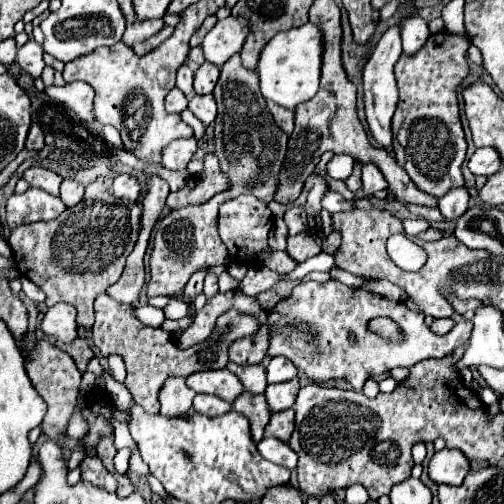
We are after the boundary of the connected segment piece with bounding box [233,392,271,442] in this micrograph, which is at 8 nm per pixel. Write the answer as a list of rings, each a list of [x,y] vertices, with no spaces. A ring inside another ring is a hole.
[[[243,392],[241,396],[235,398],[233,402],[233,410],[241,412],[243,416],[249,418],[251,422],[251,436],[253,442],[259,442],[263,438],[263,430],[269,424],[271,418],[271,410],[267,406],[265,394],[251,394],[251,392]]]

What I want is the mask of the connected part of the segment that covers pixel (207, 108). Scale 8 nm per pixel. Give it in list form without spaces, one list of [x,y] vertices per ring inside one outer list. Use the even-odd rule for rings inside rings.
[[[207,94],[207,96],[193,96],[191,100],[189,100],[189,110],[205,124],[205,126],[209,126],[213,120],[215,120],[215,116],[217,116],[217,104],[215,104],[215,98],[211,96],[211,94]]]

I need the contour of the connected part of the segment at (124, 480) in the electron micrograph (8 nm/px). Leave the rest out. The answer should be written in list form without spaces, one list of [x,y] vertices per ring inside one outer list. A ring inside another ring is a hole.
[[[115,474],[115,476],[117,476],[117,480],[119,480],[119,486],[117,486],[117,494],[119,494],[119,496],[129,496],[129,494],[135,492],[133,482],[131,482],[131,478],[129,478],[127,474]]]

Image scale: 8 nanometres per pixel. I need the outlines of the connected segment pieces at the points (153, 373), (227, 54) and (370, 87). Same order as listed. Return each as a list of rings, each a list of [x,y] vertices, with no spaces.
[[[101,294],[95,300],[95,324],[93,324],[93,342],[95,346],[101,350],[103,356],[109,354],[119,354],[125,360],[127,366],[127,378],[125,378],[125,386],[131,392],[133,400],[143,406],[145,412],[149,414],[159,414],[159,400],[157,394],[163,386],[163,382],[169,376],[191,376],[193,372],[199,370],[217,370],[217,368],[225,368],[229,362],[227,350],[229,346],[245,336],[251,336],[255,330],[259,330],[259,322],[245,312],[237,312],[237,310],[227,310],[217,318],[217,328],[215,332],[209,336],[209,340],[195,344],[187,350],[177,348],[177,344],[173,342],[173,336],[169,332],[163,332],[159,328],[151,328],[145,326],[143,322],[139,322],[133,316],[133,308],[127,304],[119,304],[115,300],[111,300],[107,294]]]
[[[223,18],[219,20],[205,36],[203,40],[203,52],[205,52],[205,60],[215,64],[215,66],[223,66],[233,54],[237,54],[243,46],[243,40],[249,34],[249,22],[243,18]]]
[[[391,26],[381,40],[377,42],[369,62],[363,68],[363,104],[365,104],[365,120],[369,126],[369,132],[373,140],[387,150],[389,156],[393,156],[393,134],[391,134],[391,118],[399,102],[399,92],[397,92],[397,82],[393,74],[393,66],[401,56],[401,38],[399,38],[399,26]]]

